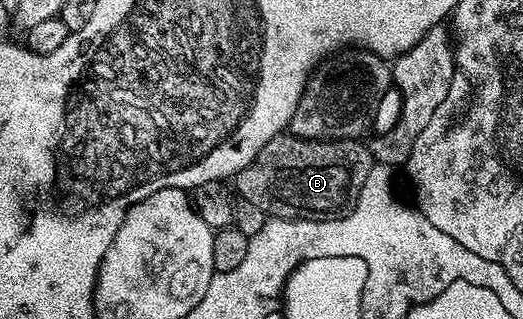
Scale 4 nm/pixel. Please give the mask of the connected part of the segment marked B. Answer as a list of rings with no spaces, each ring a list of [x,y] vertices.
[[[282,133],[272,139],[235,177],[235,191],[253,207],[269,217],[278,219],[324,219],[337,217],[357,202],[367,181],[367,173],[374,165],[368,146],[356,139],[304,139],[292,133]]]

